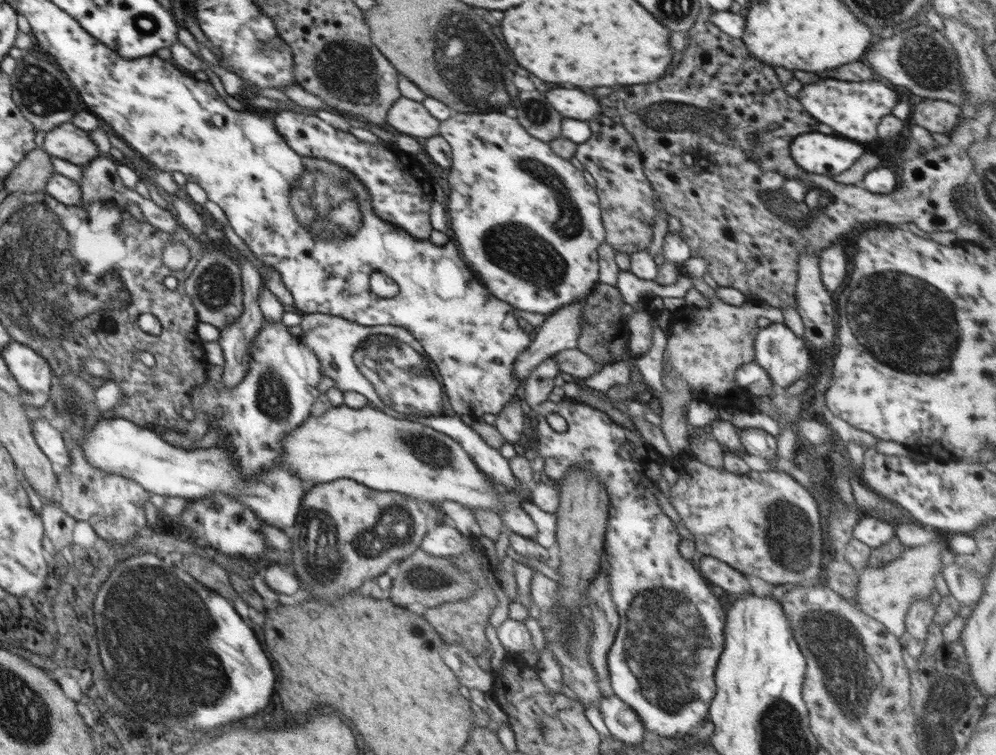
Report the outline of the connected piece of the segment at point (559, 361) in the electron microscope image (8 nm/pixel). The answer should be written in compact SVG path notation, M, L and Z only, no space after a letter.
M578 347L566 349L553 355L559 372L571 374L577 380L590 378L603 368L602 364L597 363L590 355L581 351Z

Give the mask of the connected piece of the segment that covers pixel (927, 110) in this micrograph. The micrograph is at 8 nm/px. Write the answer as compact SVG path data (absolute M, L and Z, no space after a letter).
M928 99L924 100L922 104L914 102L912 108L914 108L914 112L910 114L910 117L914 118L914 124L926 128L930 133L950 134L957 127L961 117L961 108L957 104L945 100Z

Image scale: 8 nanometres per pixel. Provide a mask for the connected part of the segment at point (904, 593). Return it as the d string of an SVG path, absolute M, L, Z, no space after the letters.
M946 542L930 543L922 547L907 547L898 558L884 567L866 567L860 570L855 602L856 606L858 606L864 614L886 626L888 632L898 636L898 638L906 636L905 614L909 611L912 603L917 600L917 598L929 598L932 594L932 591L935 589L934 577L942 574L942 570L944 569L942 564L942 552L947 549L949 548Z

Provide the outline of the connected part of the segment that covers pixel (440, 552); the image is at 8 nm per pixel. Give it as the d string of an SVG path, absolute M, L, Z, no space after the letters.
M443 523L427 532L419 544L430 556L451 557L472 549L471 539L462 535L452 523Z

